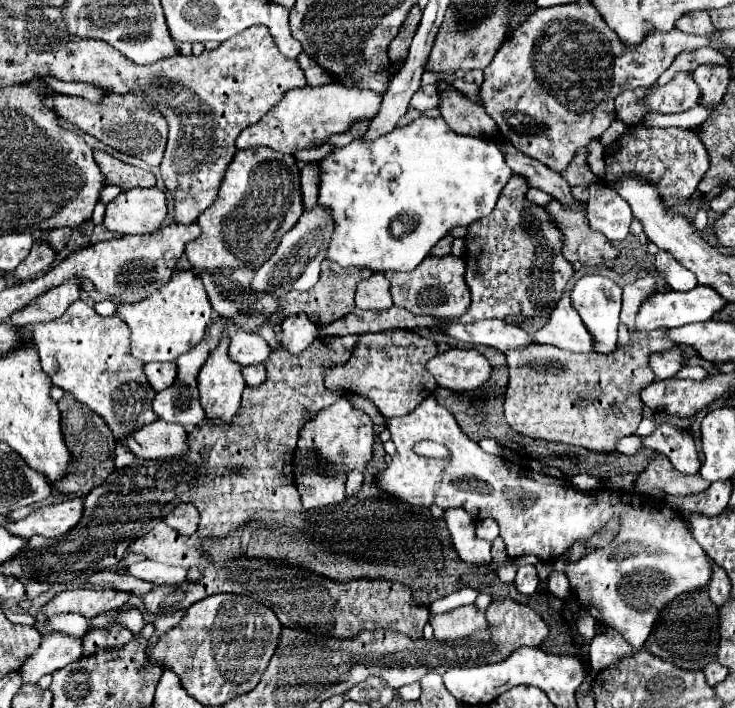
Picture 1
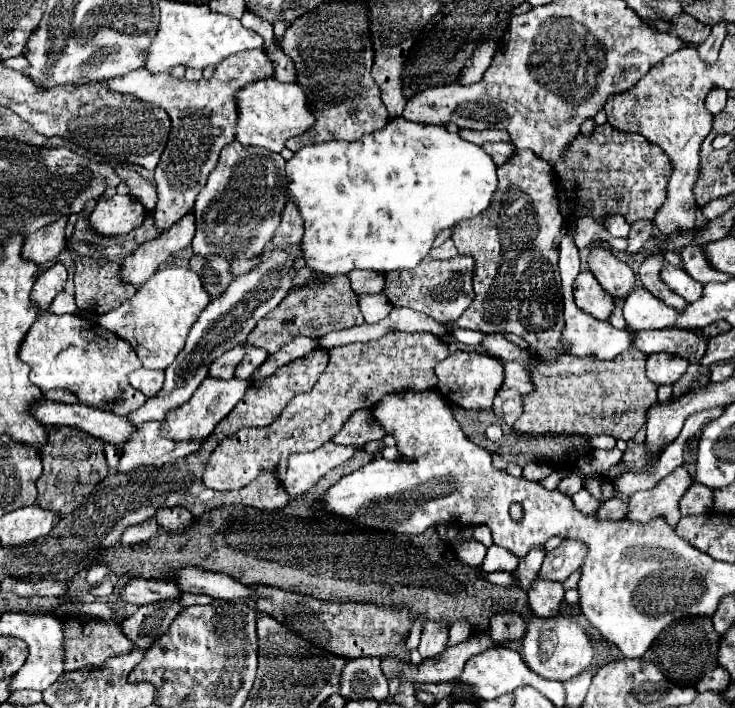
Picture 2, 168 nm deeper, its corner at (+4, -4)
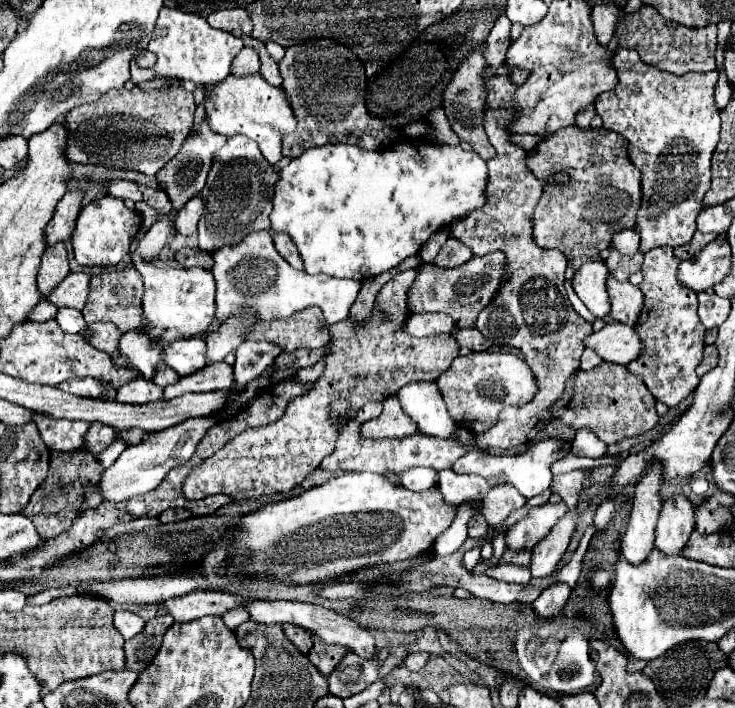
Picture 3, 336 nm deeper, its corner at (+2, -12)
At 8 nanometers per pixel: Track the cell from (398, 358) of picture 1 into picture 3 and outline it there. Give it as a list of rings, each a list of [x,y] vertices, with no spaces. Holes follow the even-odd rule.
[[[403,270],[379,290],[373,318],[367,324],[355,326],[351,320],[333,324],[331,334],[335,346],[329,354],[325,354],[325,348],[299,348],[289,354],[279,354],[275,360],[279,370],[291,364],[295,368],[307,368],[325,358],[325,372],[317,380],[315,388],[305,396],[295,398],[277,422],[243,430],[215,456],[207,458],[199,468],[195,468],[195,472],[191,472],[191,476],[187,476],[187,480],[183,482],[185,496],[189,500],[201,500],[209,494],[227,494],[241,500],[259,498],[263,494],[273,496],[291,492],[335,448],[335,442],[339,438],[339,424],[335,424],[335,418],[329,416],[331,402],[345,398],[351,404],[351,410],[357,412],[367,402],[383,402],[409,382],[435,382],[457,358],[459,344],[451,334],[413,338],[401,332],[401,324],[409,316],[405,294],[415,274],[415,270]],[[379,312],[387,312],[387,318],[383,318]]]

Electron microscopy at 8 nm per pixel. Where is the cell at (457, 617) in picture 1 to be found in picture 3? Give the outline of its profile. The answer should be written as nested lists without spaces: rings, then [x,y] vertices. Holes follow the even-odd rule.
[[[415,652],[415,654],[411,654],[411,656],[405,660],[405,666],[407,666],[409,670],[421,670],[421,668],[429,662],[429,658],[431,658],[429,652]]]

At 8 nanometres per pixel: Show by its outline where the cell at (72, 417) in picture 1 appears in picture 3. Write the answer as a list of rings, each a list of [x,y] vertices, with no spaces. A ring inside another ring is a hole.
[[[77,450],[77,454],[75,452],[69,452],[69,454],[53,452],[47,480],[33,492],[29,504],[21,510],[21,514],[27,514],[33,520],[43,540],[55,538],[71,526],[77,514],[85,512],[87,508],[97,508],[103,502],[101,492],[97,488],[101,474],[103,474],[103,466],[99,464],[99,460],[85,450]]]

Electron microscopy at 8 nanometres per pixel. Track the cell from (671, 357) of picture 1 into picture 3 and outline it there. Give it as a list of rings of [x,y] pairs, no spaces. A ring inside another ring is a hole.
[[[659,246],[645,252],[645,262],[641,268],[643,282],[639,284],[645,296],[645,304],[635,330],[639,332],[641,340],[647,342],[647,352],[643,352],[643,356],[635,360],[635,364],[627,366],[631,372],[643,378],[645,386],[659,402],[665,402],[671,408],[685,400],[699,384],[695,368],[703,358],[706,333],[705,326],[697,316],[697,294],[691,288],[683,286],[677,278],[679,264],[681,260],[673,254],[671,246]]]

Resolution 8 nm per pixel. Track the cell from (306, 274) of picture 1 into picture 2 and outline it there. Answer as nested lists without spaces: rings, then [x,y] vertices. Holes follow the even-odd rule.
[[[289,246],[285,250],[273,248],[263,254],[261,264],[253,272],[233,280],[221,296],[213,298],[207,304],[207,308],[203,310],[203,314],[191,328],[185,348],[177,356],[175,364],[171,364],[165,370],[163,390],[155,398],[149,398],[141,408],[131,412],[127,416],[127,420],[135,426],[149,422],[149,420],[163,420],[169,410],[187,402],[193,396],[193,392],[199,388],[201,380],[205,380],[209,364],[217,356],[231,350],[233,346],[241,346],[247,340],[249,332],[255,328],[255,324],[285,298],[285,294],[291,288],[291,278],[293,278],[295,268],[303,266],[303,264],[305,264],[305,260],[303,260],[303,252],[299,246]]]

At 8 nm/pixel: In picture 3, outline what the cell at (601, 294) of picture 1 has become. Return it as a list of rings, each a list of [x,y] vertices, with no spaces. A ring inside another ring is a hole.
[[[585,262],[575,272],[575,278],[573,278],[573,288],[577,296],[595,318],[605,318],[611,308],[611,302],[605,290],[607,276],[609,276],[609,270],[603,262]]]

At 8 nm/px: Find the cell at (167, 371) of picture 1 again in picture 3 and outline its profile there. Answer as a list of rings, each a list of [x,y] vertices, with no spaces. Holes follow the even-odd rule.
[[[135,378],[117,390],[117,400],[129,404],[143,404],[161,398],[163,398],[163,388],[159,388],[153,380],[147,378]]]

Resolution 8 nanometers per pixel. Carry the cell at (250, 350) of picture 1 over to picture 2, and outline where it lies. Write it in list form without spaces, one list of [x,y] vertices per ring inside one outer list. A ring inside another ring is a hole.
[[[241,346],[231,348],[229,352],[225,352],[221,358],[217,358],[211,366],[209,366],[209,376],[217,378],[217,380],[229,380],[235,376],[235,368],[237,364],[243,360],[245,350]]]

